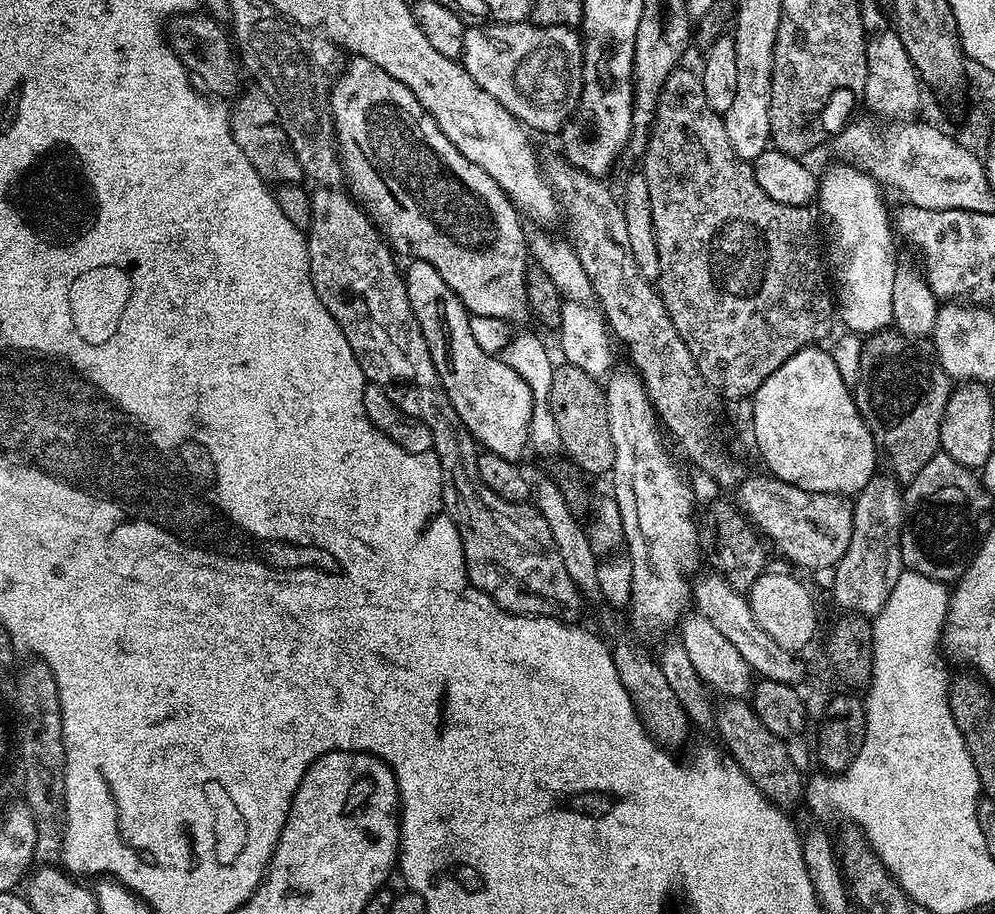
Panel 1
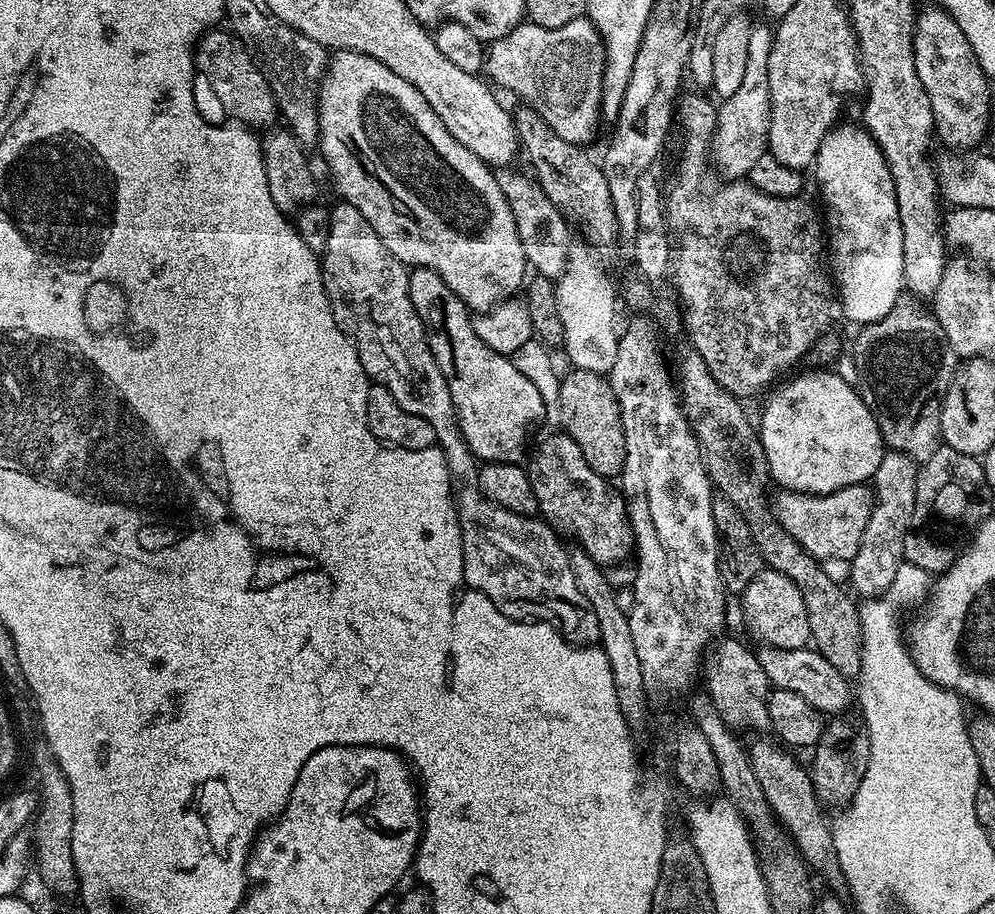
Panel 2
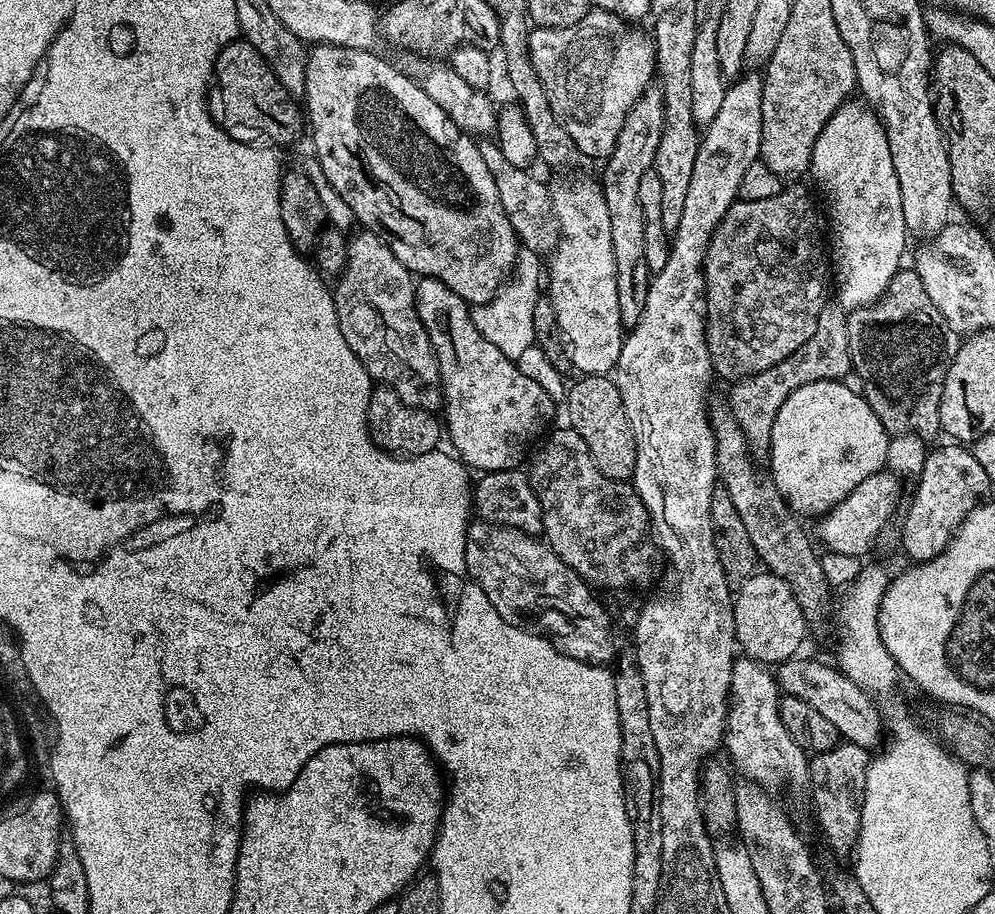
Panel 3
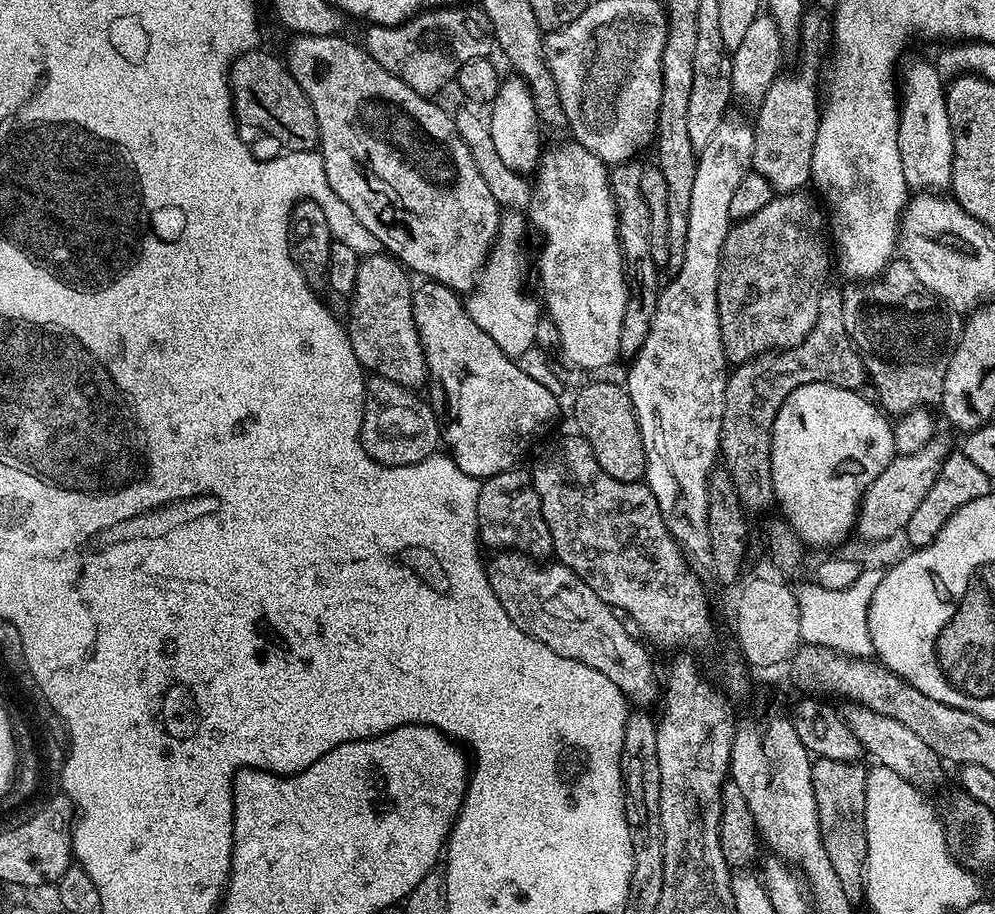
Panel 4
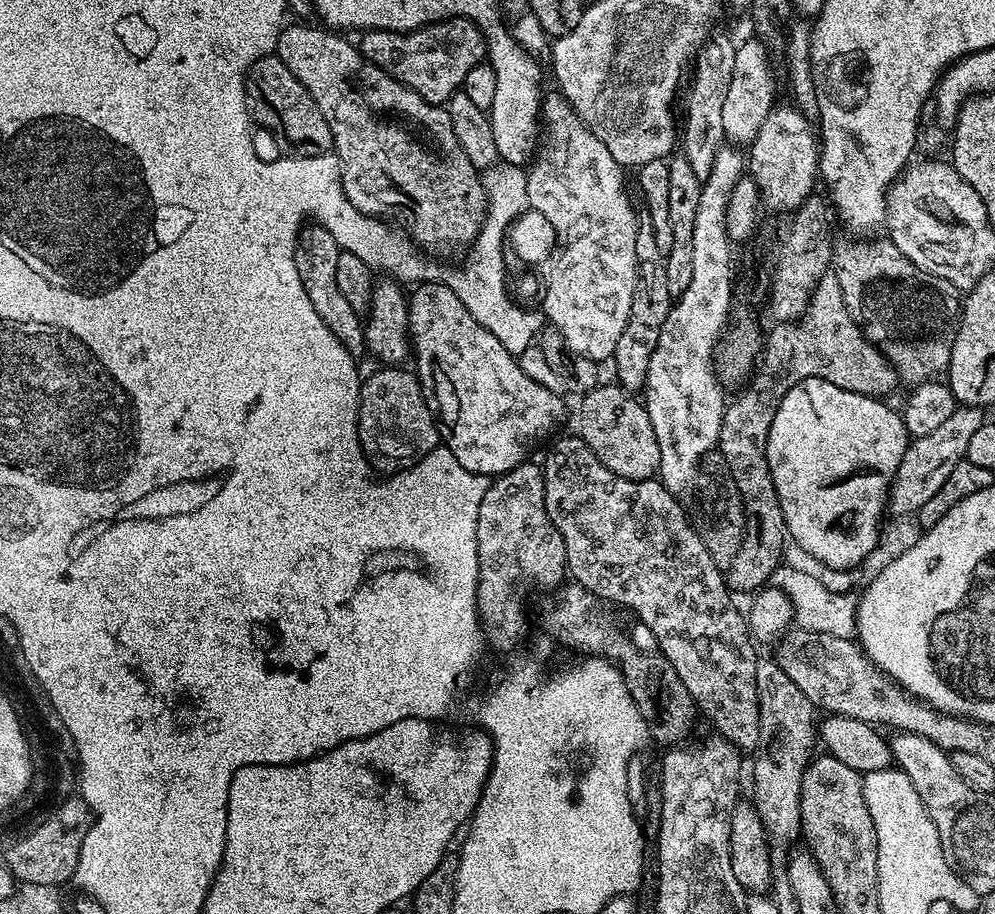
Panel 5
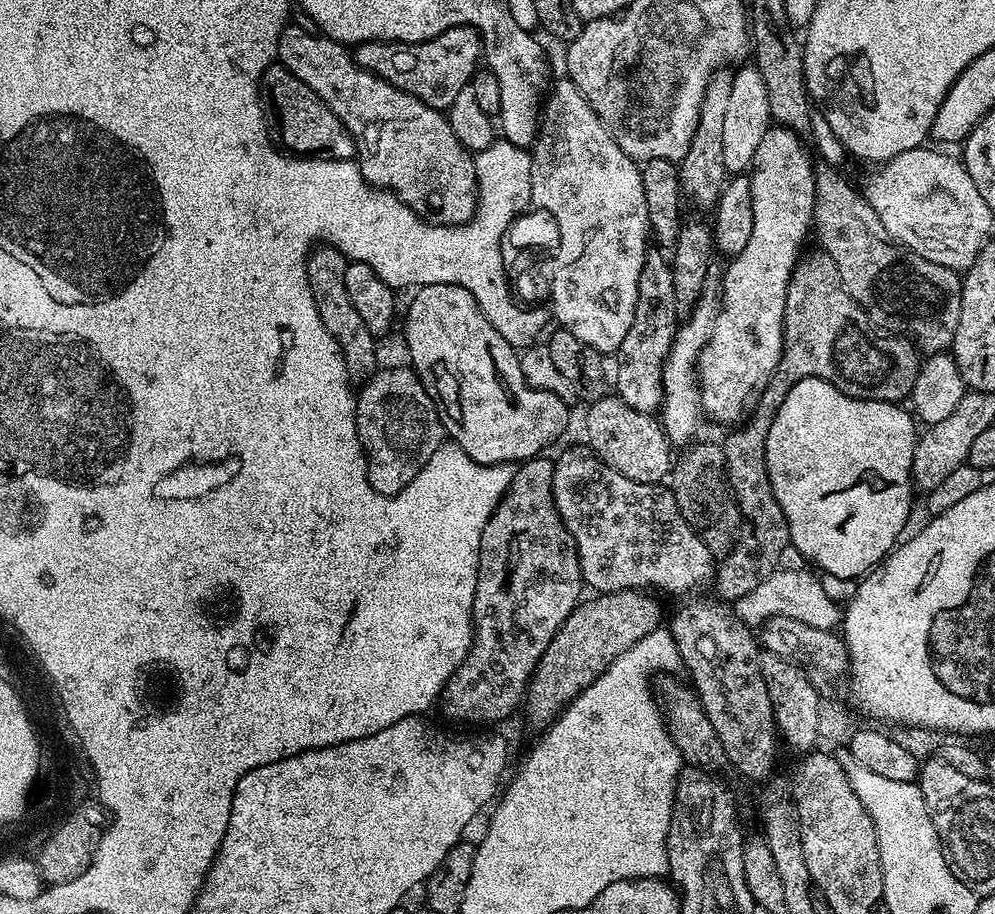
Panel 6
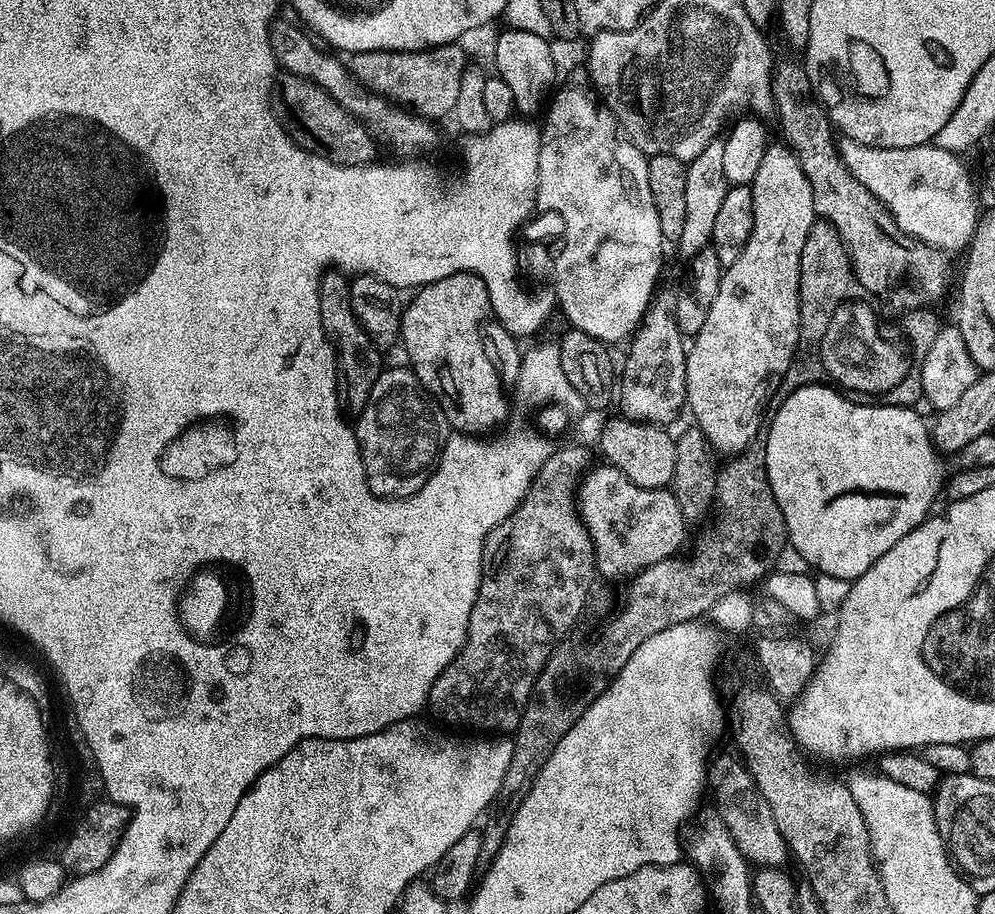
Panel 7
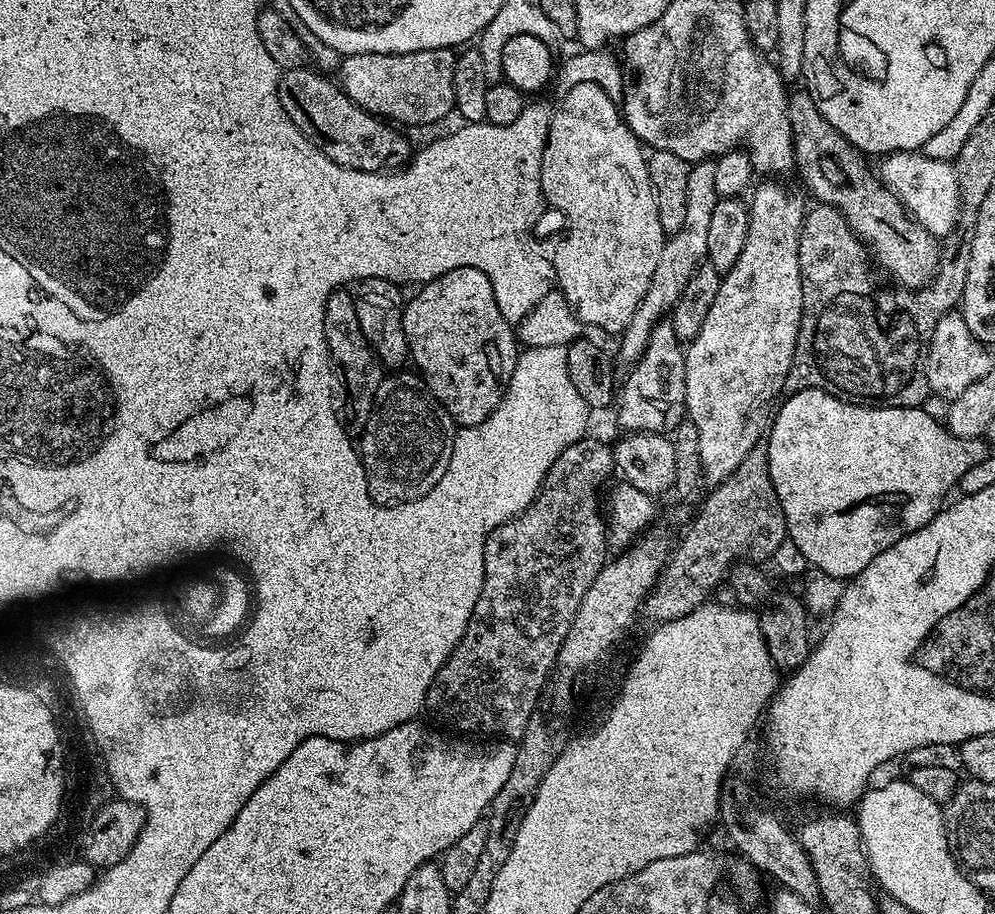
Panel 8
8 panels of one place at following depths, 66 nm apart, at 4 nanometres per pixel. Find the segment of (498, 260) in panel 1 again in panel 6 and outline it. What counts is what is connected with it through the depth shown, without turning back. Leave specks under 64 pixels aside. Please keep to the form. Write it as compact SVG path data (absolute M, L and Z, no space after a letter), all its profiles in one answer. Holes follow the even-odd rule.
M289 23L278 38L276 55L294 78L306 82L326 102L351 134L364 183L393 192L433 224L467 224L478 203L476 161L455 137L447 115L358 66L355 55L340 41L319 39Z

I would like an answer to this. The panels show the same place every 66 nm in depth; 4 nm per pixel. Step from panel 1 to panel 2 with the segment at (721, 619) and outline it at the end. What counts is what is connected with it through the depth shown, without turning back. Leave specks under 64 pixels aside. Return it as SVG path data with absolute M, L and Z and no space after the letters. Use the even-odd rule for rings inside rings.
M805 646L802 648L769 648L761 647L756 652L756 658L762 670L766 670L766 678L772 688L790 690L790 694L799 694L806 698L810 706L814 706L822 714L844 714L848 707L853 707L854 692L848 689L849 681L822 658L815 647Z

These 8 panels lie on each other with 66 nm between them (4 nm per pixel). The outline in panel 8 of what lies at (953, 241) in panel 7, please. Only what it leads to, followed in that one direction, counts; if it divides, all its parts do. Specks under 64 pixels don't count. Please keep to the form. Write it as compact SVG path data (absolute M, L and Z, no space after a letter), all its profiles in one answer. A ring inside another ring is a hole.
M901 150L889 152L878 164L878 175L886 187L908 211L912 219L917 220L930 235L943 238L957 231L956 223L962 213L958 174L949 161L930 158L920 150Z

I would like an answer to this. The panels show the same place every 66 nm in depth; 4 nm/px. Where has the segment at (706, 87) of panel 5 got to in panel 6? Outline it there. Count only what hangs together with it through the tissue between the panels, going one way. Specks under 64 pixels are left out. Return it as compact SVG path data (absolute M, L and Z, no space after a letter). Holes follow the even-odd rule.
M727 67L719 68L704 90L698 126L690 142L690 150L679 161L680 186L685 193L692 195L692 200L700 208L711 209L718 202L726 183L726 171L722 158L722 122L729 103L733 73Z

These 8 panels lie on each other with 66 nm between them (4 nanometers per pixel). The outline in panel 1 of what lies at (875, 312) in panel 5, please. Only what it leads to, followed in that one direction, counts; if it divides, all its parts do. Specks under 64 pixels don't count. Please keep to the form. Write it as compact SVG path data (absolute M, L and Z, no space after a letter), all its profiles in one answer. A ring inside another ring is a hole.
M895 330L871 333L862 346L860 380L854 385L860 417L866 422L877 449L883 455L884 452L888 455L891 475L901 482L913 480L918 470L922 470L922 466L926 466L926 462L930 462L930 458L941 451L940 423L950 395L950 378L944 373L944 367L939 362L928 364L927 358L919 356L912 344L915 343L910 342L909 337Z

